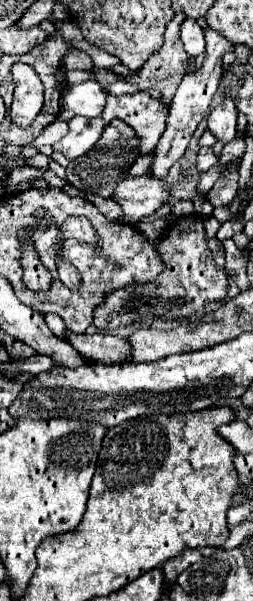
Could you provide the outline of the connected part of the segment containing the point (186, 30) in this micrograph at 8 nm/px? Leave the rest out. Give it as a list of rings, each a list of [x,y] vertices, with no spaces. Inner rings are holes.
[[[184,20],[180,38],[182,38],[184,48],[190,56],[200,56],[204,52],[204,32],[196,24],[196,20]]]

